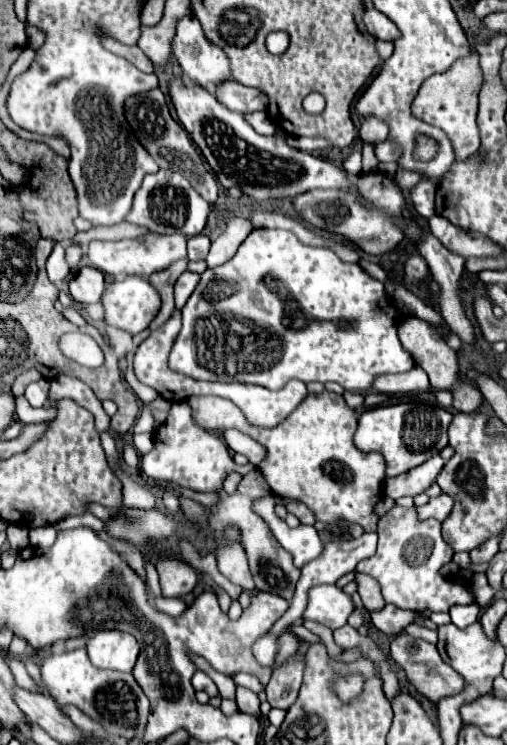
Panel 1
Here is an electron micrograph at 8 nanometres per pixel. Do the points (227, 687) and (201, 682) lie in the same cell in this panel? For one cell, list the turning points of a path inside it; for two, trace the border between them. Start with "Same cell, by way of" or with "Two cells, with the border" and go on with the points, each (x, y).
Two cells, with the border (198, 670), (203, 670), (215, 682), (215, 685), (217, 685), (217, 687), (219, 688), (220, 696)

